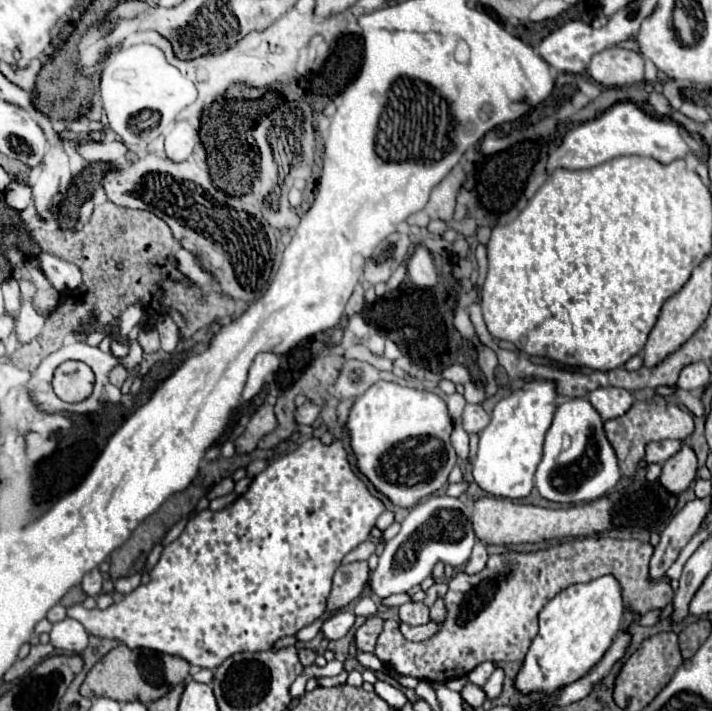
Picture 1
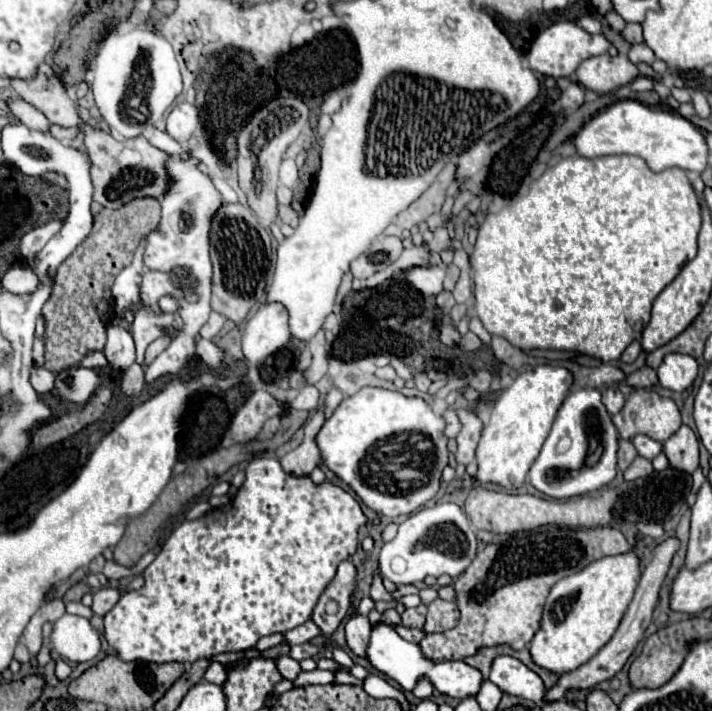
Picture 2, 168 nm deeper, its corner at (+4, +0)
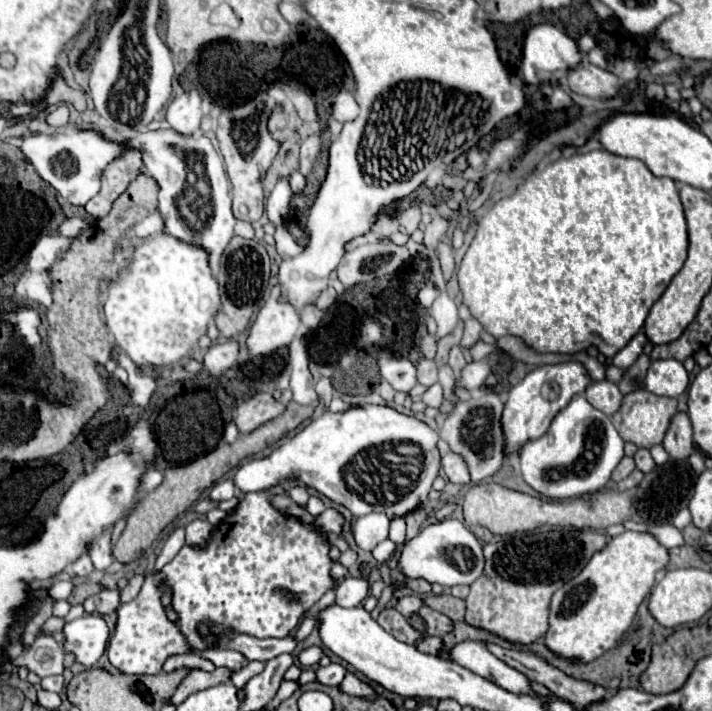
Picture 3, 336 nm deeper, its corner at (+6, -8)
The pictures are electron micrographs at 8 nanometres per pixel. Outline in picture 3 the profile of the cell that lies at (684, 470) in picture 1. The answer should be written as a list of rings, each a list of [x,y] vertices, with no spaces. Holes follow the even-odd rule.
[[[676,414],[672,418],[662,446],[672,460],[688,460],[688,456],[694,452],[692,424],[688,414]]]

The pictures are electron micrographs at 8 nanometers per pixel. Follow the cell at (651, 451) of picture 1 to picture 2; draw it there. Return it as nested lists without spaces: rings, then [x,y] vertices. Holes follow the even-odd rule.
[[[644,434],[634,436],[634,446],[636,446],[638,454],[644,456],[644,458],[648,458],[648,460],[652,460],[654,456],[658,456],[662,452],[662,444],[656,442],[656,440],[652,440],[652,438],[648,438],[648,436],[644,436]]]

